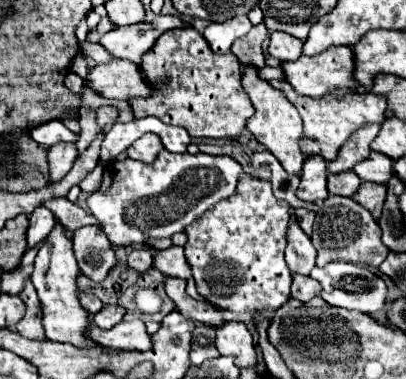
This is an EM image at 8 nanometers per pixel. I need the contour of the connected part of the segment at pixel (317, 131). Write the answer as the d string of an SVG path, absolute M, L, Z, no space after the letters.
M270 81L270 85L278 91L282 91L286 95L286 99L298 109L302 121L304 121L304 135L306 139L302 139L302 153L306 157L312 157L312 155L320 155L324 157L326 161L332 161L338 153L338 149L342 147L342 143L348 141L348 137L354 133L354 129L366 125L366 123L382 123L384 121L384 111L386 111L386 97L384 95L378 95L378 93L366 93L366 91L354 91L354 89L338 89L334 93L328 93L326 97L320 97L320 99L312 99L312 97L302 97L298 93L294 93L294 89L290 89L290 83L286 81Z

